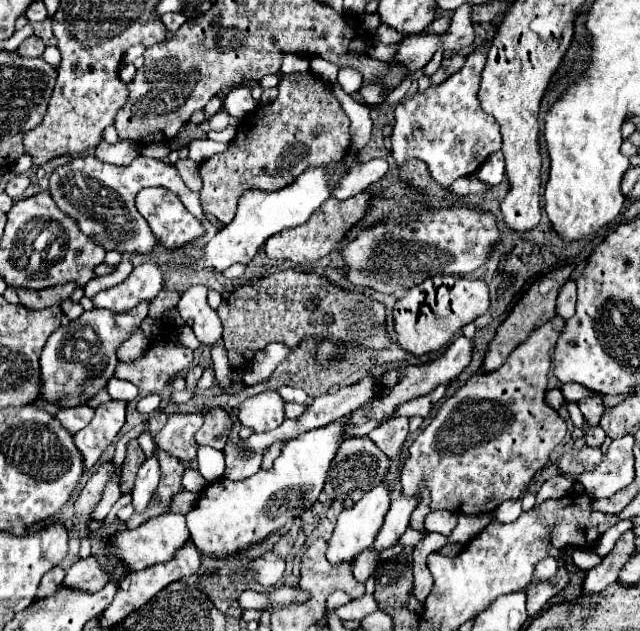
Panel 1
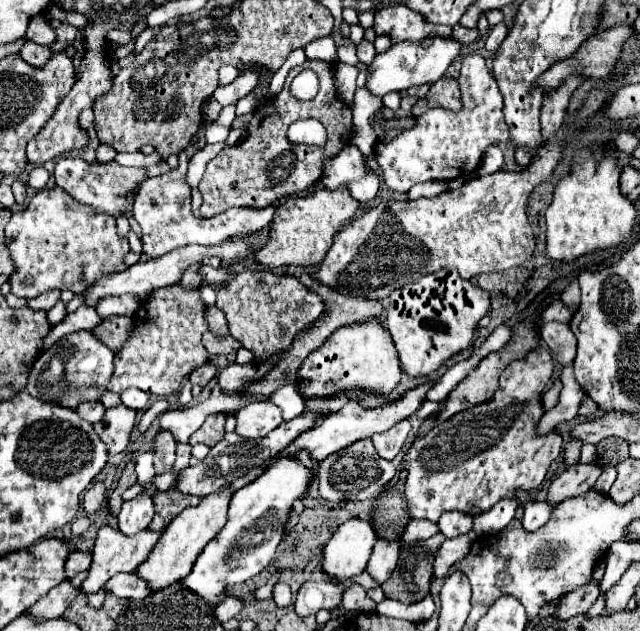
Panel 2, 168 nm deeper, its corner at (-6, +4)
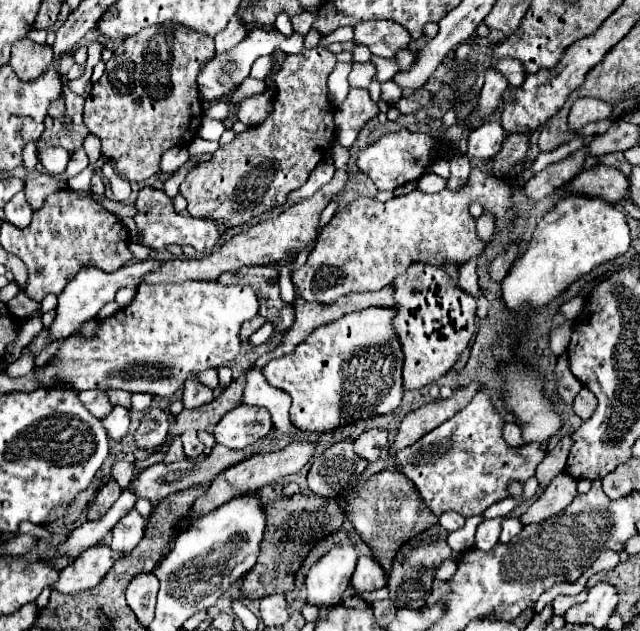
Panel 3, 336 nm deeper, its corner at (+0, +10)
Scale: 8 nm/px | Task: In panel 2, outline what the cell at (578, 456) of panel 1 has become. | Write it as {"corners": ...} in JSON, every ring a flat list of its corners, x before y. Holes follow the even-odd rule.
{"corners":[[576,462,572,466,568,466,552,484,548,490,548,500,554,504,560,504,566,498,572,496,580,496,588,490,594,488,596,480,600,478,602,468,596,462,584,464,584,462]]}

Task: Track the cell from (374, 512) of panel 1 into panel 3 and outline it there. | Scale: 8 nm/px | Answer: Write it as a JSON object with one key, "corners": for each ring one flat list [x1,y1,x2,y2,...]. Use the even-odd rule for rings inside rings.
{"corners":[[336,546,322,556,306,576,306,602,312,606,336,606,356,568,356,546]]}

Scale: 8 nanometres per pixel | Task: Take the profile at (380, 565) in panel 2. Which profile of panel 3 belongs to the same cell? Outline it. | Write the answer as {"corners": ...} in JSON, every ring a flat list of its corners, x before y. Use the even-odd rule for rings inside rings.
{"corners":[[360,556,350,584,354,586,356,596,362,596,362,592,380,590,382,586,386,586,386,574,372,556]]}

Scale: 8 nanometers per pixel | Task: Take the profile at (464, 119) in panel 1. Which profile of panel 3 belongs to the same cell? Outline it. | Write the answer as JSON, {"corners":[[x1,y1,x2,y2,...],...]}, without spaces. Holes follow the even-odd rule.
{"corners":[[390,132,382,136,376,144,370,144,358,152,356,168,372,178,378,190,396,190,398,186,412,182,424,174,428,164,436,158,436,142,420,132]]}

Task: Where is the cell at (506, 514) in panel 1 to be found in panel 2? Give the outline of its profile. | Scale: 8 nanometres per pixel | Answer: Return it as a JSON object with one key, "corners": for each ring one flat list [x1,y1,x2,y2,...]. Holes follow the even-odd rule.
{"corners":[[506,498,498,502,486,514,474,516,474,532,478,536,486,536,486,534,496,534,498,530,504,530,514,520,516,510,518,510,518,502,514,498]]}

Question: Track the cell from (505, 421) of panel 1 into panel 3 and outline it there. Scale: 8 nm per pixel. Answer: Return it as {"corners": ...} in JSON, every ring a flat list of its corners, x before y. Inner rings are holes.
{"corners":[[478,392,454,418,396,454,396,466,416,484,426,506,436,516,446,510,454,510,464,518,482,514,494,502,510,496,510,492,506,492,508,482,526,482,532,478,536,466,544,458,544,448,540,444,512,448,504,442,504,420,496,412,492,398,496,398,496,392,492,396]]}

